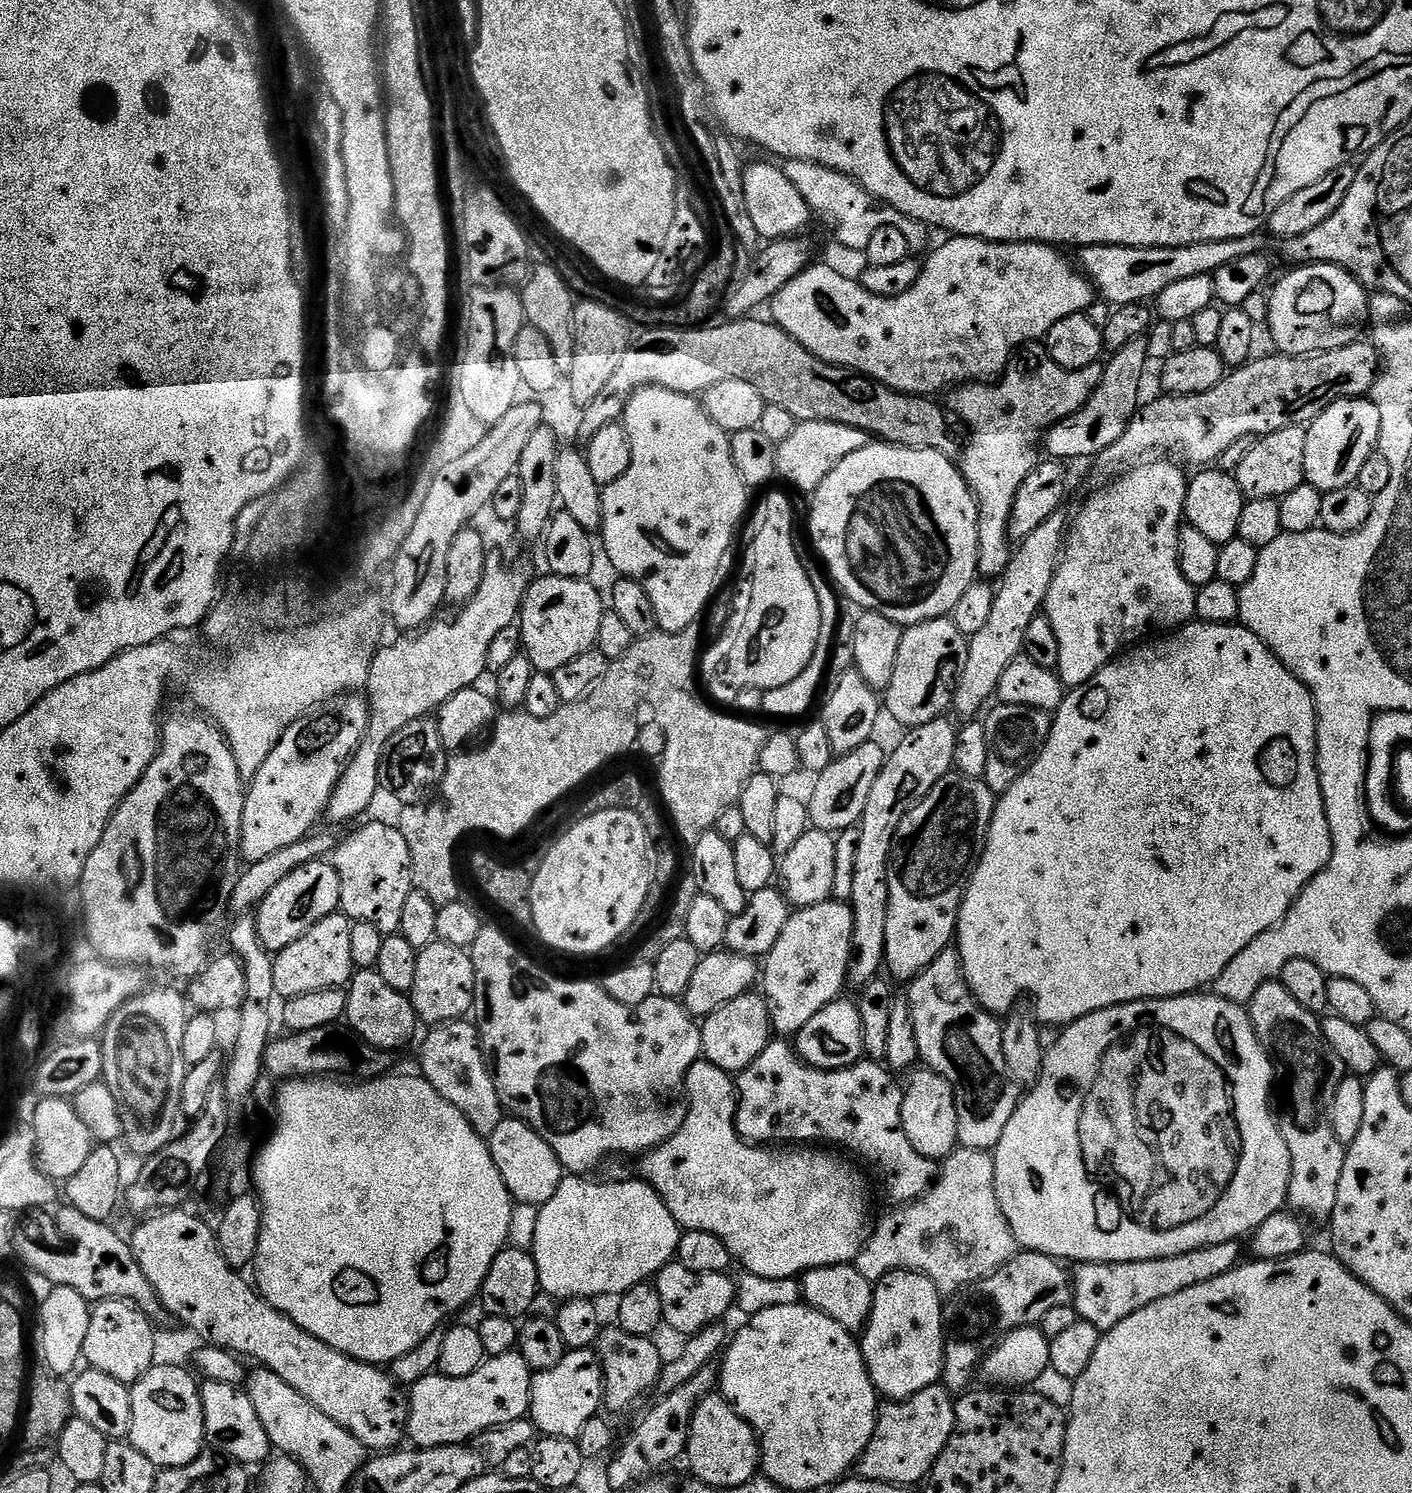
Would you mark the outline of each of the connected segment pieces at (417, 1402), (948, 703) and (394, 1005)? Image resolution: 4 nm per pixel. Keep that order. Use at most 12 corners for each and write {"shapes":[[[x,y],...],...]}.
{"shapes":[[[513,1350],[410,1388],[407,1439],[467,1445],[525,1419],[533,1375]],[[904,628],[886,712],[905,729],[952,708],[969,637]],[[360,970],[347,989],[346,1024],[372,1048],[408,1044],[411,999]]]}

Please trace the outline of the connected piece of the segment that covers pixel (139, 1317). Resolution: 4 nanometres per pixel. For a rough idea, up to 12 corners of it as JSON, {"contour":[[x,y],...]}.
{"contour":[[127,1300],[92,1308],[83,1359],[129,1386],[153,1367],[157,1329]]}

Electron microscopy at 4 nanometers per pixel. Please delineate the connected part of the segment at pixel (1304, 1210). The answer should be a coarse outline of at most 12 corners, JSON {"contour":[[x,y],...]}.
{"contour":[[1279,979],[1246,1005],[1278,1081],[1287,1207],[1331,1221],[1346,1075],[1317,1013]]}

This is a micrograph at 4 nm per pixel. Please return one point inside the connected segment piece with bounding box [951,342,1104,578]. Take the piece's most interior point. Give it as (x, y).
(1033, 394)

